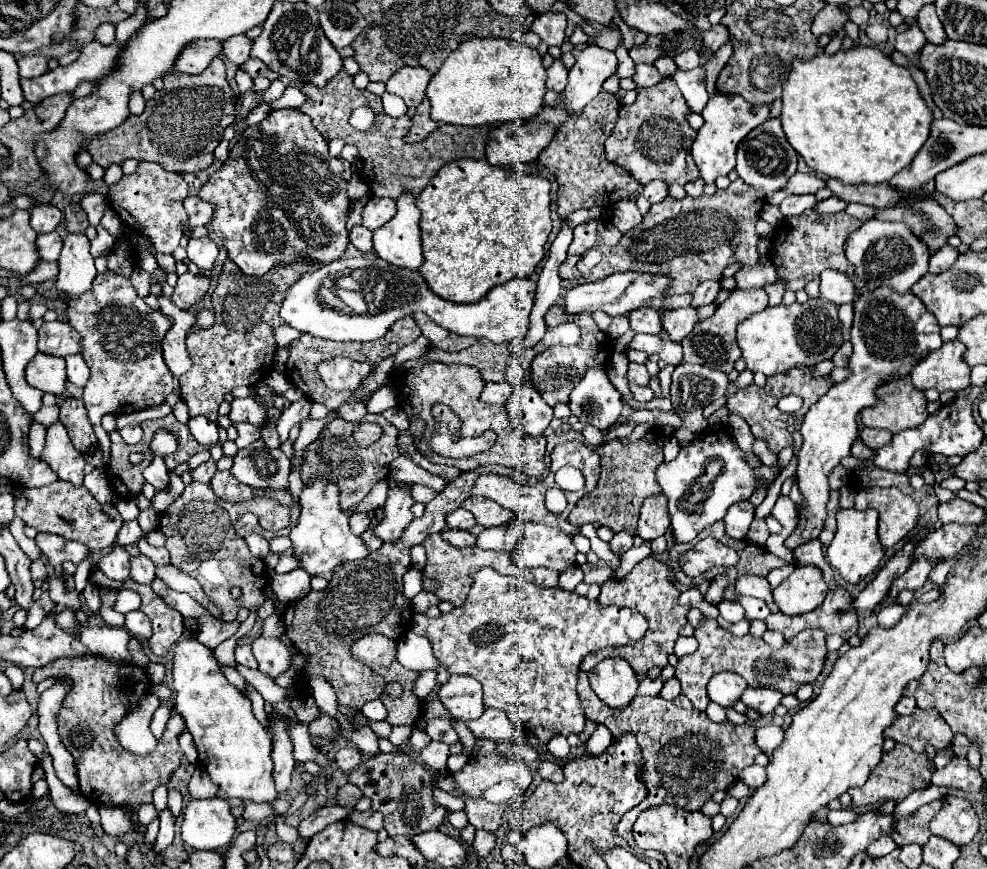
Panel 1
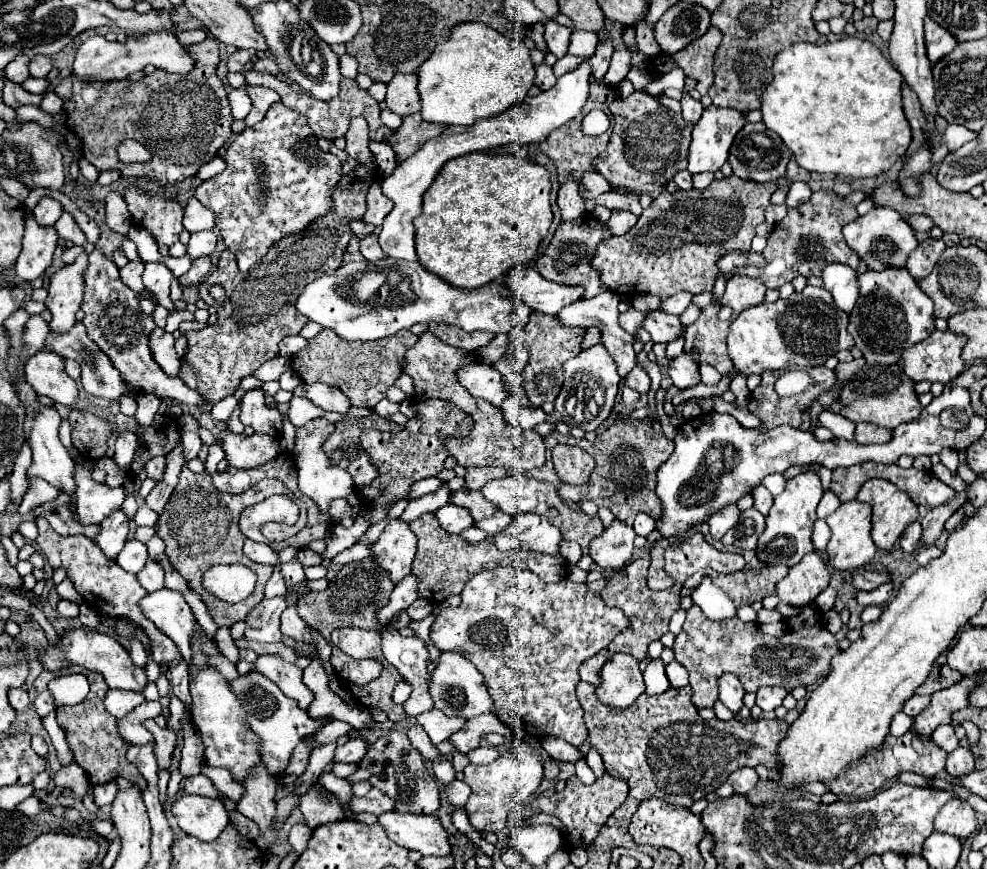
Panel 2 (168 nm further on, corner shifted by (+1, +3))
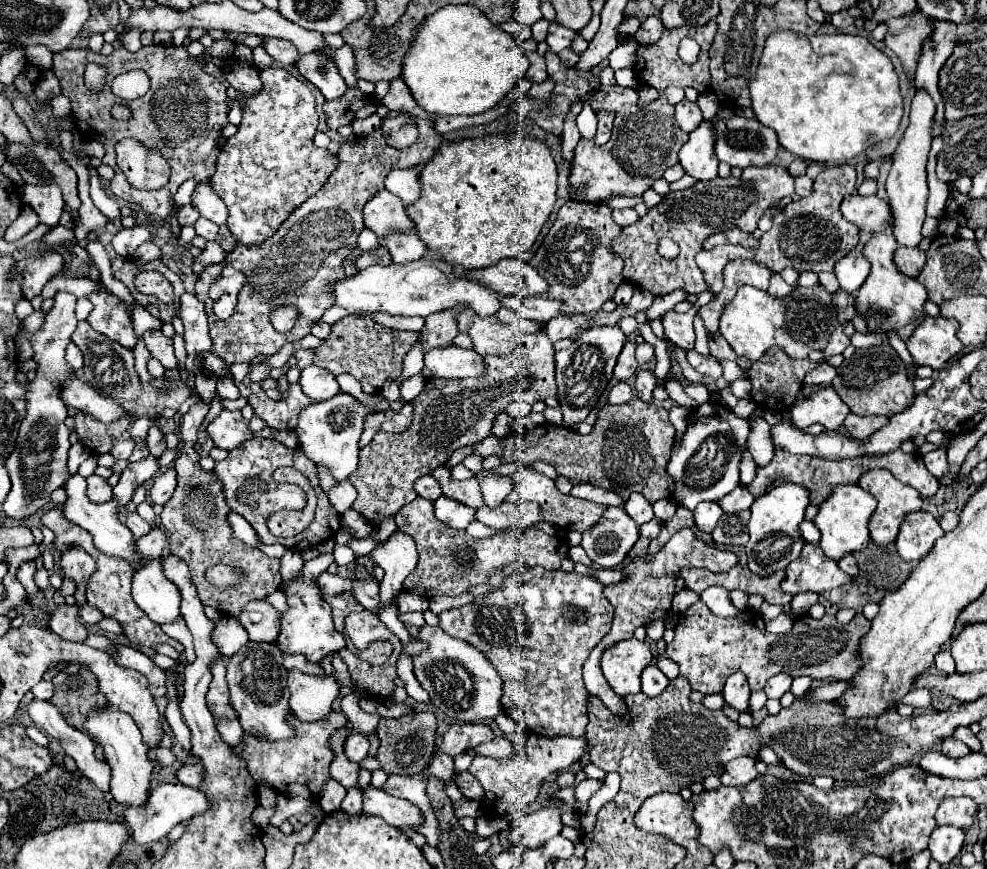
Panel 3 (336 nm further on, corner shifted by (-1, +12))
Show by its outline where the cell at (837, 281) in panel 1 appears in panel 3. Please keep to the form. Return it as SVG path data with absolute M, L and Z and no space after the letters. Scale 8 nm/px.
M855 252L841 258L835 266L837 280L845 292L857 292L863 280L869 276L869 270L871 270L869 260L863 254L855 254Z

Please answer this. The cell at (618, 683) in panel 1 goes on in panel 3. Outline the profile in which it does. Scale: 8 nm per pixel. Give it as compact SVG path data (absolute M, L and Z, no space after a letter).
M635 638L621 640L607 648L601 656L601 670L609 686L619 696L641 692L641 672L651 662L651 650Z

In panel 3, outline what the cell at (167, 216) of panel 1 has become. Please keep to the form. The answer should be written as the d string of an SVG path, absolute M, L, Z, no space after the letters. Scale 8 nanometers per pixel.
M183 206L179 212L177 212L177 222L181 224L181 226L185 226L185 224L195 224L199 220L199 210L195 208L195 206Z

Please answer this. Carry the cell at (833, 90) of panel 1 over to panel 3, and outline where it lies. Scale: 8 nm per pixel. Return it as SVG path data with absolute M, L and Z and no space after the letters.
M791 30L773 32L765 40L755 78L749 82L751 110L755 118L777 132L777 142L795 158L815 164L845 164L859 154L891 138L903 116L903 98L891 60L867 38L851 34L797 34Z

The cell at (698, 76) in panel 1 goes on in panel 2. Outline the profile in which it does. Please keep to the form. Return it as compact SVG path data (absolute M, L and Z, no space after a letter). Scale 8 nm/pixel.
M687 91L683 93L681 107L683 107L683 117L685 117L685 121L689 121L689 123L697 123L697 119L699 119L701 113L703 113L703 105L701 105L701 101L693 99Z

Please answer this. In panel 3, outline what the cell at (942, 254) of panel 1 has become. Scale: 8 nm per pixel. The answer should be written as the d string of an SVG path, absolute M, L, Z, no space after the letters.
M897 248L893 262L901 274L915 278L925 264L925 252L919 248Z

